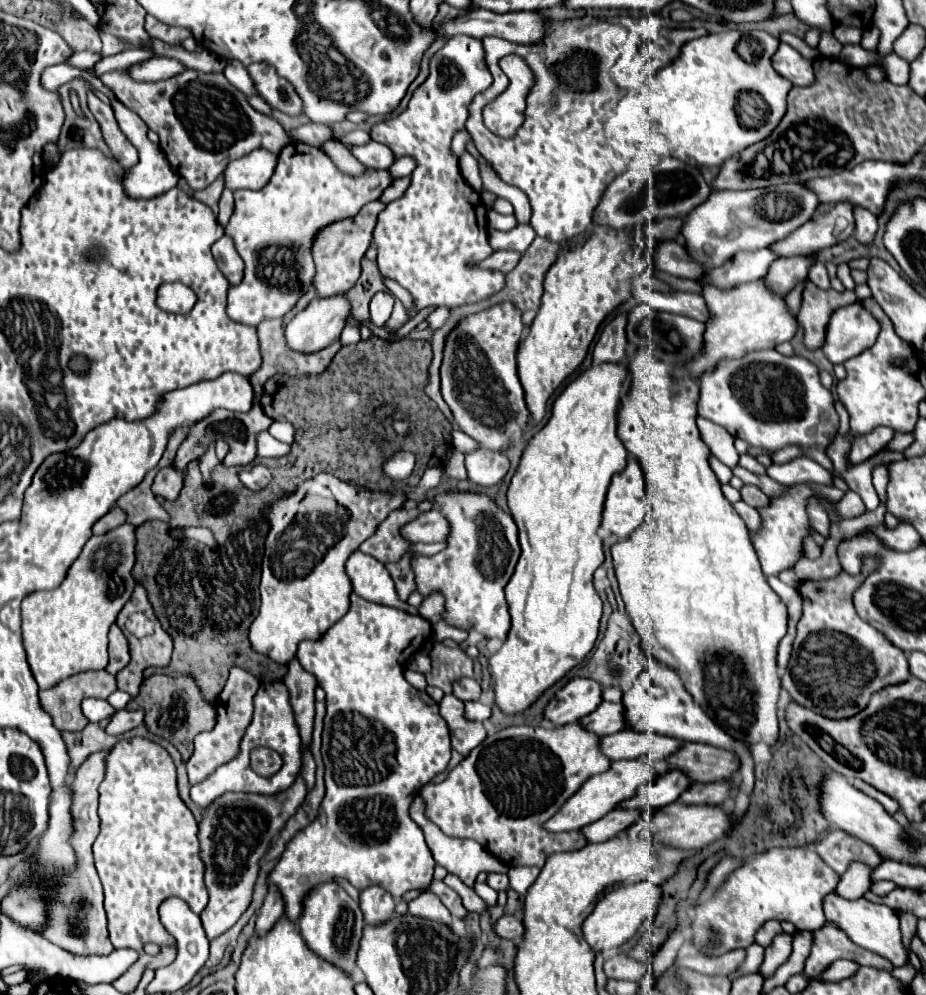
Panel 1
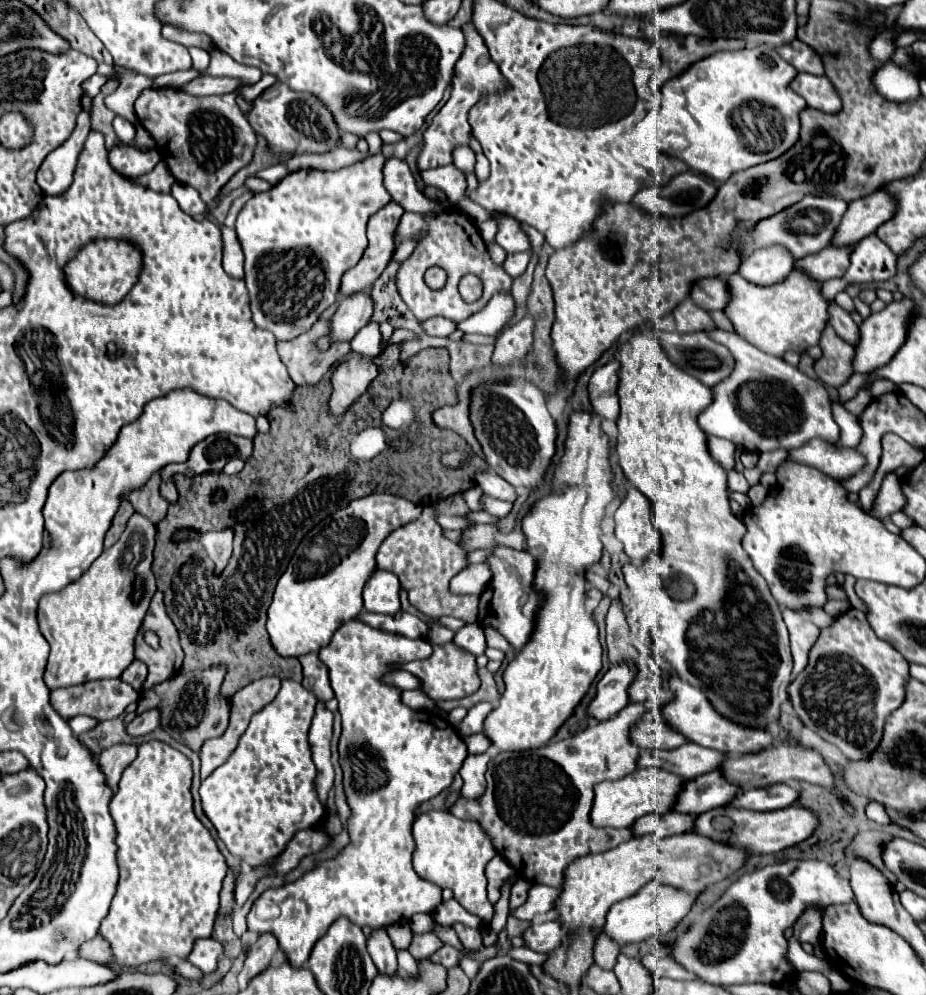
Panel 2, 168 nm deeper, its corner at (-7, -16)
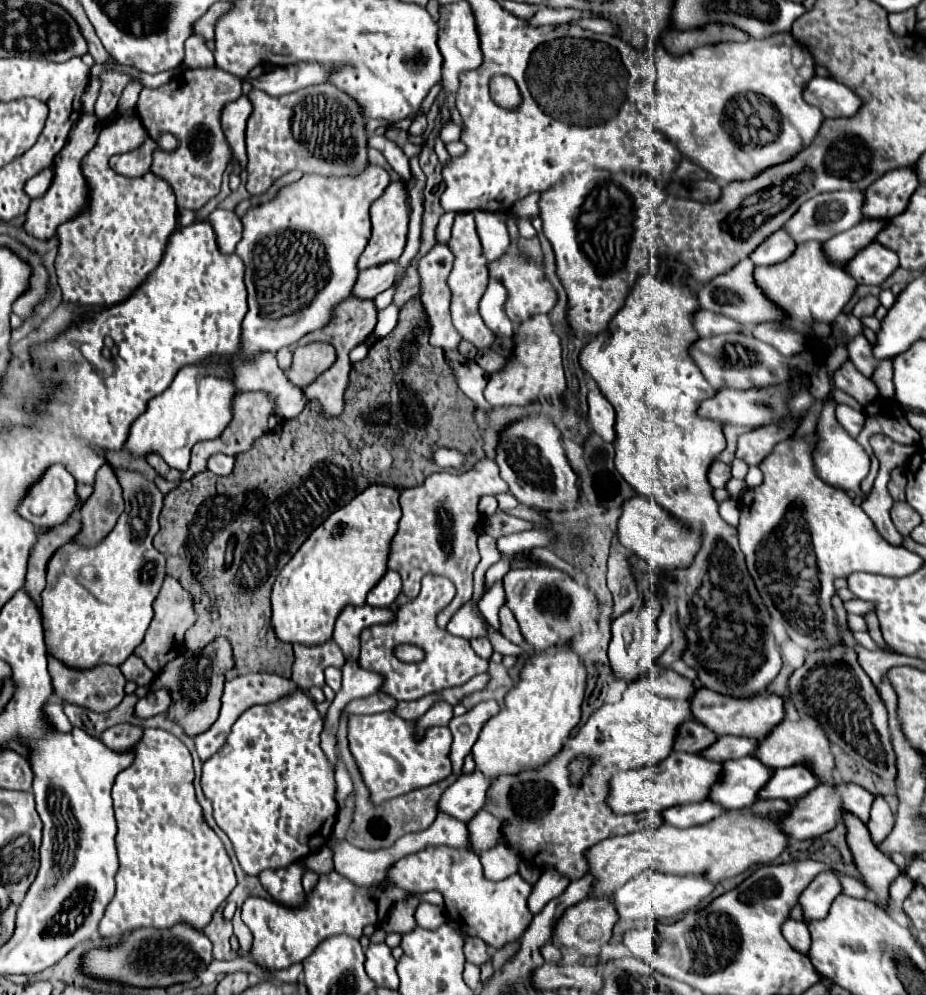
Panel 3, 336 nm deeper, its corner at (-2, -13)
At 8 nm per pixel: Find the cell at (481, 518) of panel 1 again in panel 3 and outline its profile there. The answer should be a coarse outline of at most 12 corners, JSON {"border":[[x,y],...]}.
{"border":[[560,569],[504,575],[506,605],[538,653],[598,627],[600,603]]}

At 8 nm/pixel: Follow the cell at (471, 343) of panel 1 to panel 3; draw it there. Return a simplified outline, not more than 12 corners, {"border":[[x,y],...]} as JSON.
{"border":[[542,415],[502,433],[500,477],[524,505],[578,503],[556,427]]}

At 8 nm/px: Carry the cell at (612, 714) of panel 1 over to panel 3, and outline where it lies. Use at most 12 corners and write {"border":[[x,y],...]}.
{"border":[[690,719],[680,727],[674,749],[702,753],[716,733]]}

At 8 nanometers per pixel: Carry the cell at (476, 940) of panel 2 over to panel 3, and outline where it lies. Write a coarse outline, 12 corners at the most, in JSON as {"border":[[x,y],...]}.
{"border":[[466,939],[466,961],[484,965],[490,953],[484,941]]}

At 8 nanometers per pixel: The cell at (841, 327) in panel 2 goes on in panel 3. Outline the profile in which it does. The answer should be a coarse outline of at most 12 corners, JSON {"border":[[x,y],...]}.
{"border":[[864,335],[848,343],[850,361],[872,379],[876,359],[872,345]]}

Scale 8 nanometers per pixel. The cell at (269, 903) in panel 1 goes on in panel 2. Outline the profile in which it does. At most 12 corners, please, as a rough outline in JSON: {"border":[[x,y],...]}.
{"border":[[259,934],[247,960],[249,974],[269,966],[279,944],[273,934]]}

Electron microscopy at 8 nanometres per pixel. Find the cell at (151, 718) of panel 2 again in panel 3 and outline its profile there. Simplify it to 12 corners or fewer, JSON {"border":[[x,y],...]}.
{"border":[[158,689],[142,697],[136,717],[148,719],[166,713],[172,703],[168,689]]}

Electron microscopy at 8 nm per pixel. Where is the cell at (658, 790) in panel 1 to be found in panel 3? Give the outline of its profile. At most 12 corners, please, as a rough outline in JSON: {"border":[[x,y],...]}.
{"border":[[754,755],[726,761],[710,799],[750,807],[772,769]]}

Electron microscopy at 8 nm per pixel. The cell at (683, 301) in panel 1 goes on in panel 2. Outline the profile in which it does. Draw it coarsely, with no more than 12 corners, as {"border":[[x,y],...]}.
{"border":[[735,332],[735,358],[699,414],[757,454],[839,440],[823,382]]}

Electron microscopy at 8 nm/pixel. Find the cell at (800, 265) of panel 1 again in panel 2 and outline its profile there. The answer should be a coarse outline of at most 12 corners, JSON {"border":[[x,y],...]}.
{"border":[[827,246],[799,258],[795,270],[819,282],[841,278],[851,248]]}

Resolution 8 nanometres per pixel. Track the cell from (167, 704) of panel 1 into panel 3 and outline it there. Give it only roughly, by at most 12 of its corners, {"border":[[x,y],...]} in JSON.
{"border":[[218,635],[154,679],[168,717],[190,737],[218,719],[232,645]]}

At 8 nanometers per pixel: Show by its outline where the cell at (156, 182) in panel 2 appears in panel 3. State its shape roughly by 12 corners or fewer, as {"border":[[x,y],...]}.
{"border":[[124,113],[82,159],[88,203],[58,227],[64,301],[114,305],[158,267],[170,185],[108,165],[146,131]]}

